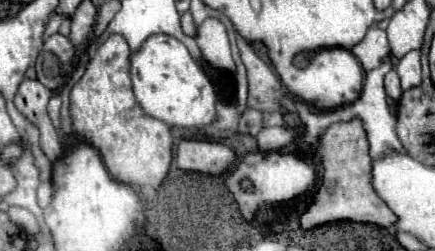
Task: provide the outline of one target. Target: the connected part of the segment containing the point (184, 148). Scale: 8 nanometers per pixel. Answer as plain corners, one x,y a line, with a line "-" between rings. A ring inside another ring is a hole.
188,139
178,145
178,167
184,171
198,171
208,175
224,173
234,161
234,153
218,141
196,141

